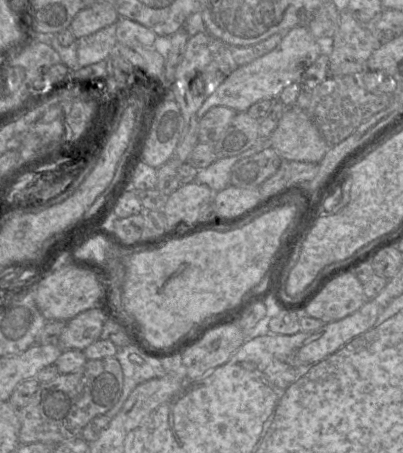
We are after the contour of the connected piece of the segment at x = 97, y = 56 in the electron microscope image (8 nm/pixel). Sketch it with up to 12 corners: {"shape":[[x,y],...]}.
{"shape":[[115,24],[78,39],[79,66],[107,59],[117,43]]}

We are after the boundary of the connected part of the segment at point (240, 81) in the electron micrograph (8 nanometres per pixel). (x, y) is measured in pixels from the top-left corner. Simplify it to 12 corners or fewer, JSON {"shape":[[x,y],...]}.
{"shape":[[307,26],[233,71],[205,99],[244,112],[276,100],[322,54]]}

